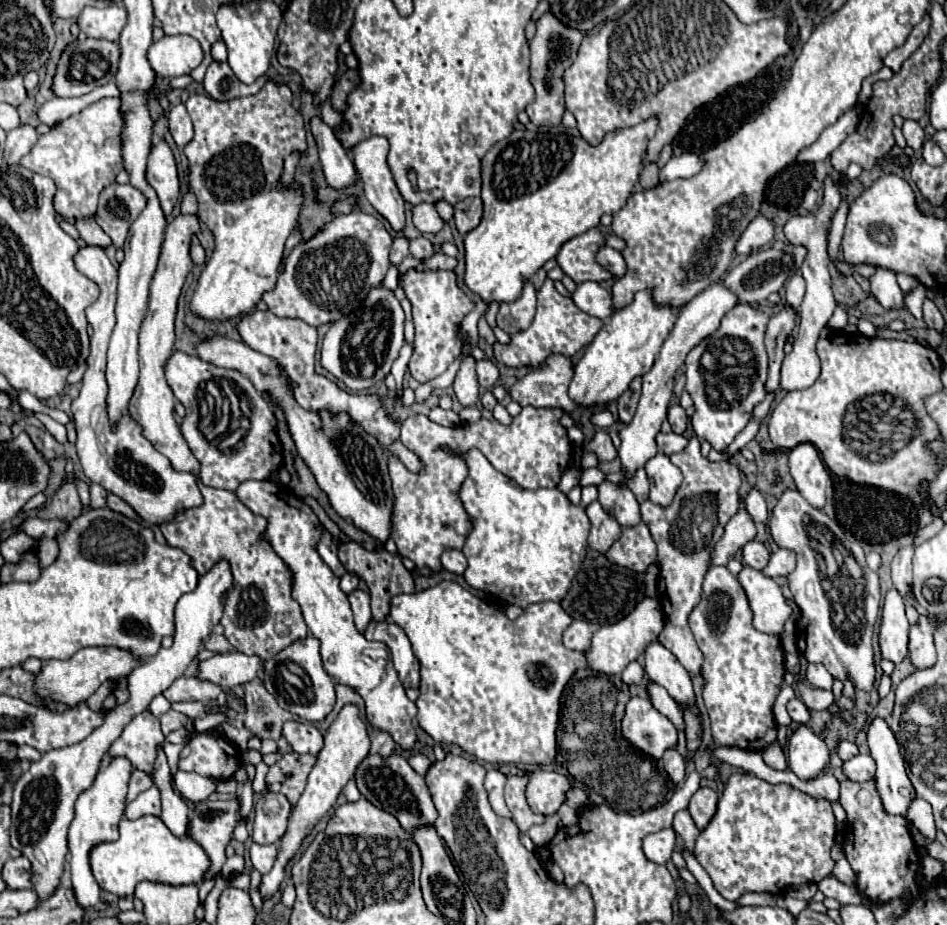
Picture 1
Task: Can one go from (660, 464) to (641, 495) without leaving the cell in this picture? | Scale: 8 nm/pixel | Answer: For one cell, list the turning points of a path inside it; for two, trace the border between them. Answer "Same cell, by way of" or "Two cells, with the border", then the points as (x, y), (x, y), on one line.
Two cells, with the border (644, 467), (646, 469), (646, 474), (648, 475), (649, 481), (651, 481), (649, 501)

